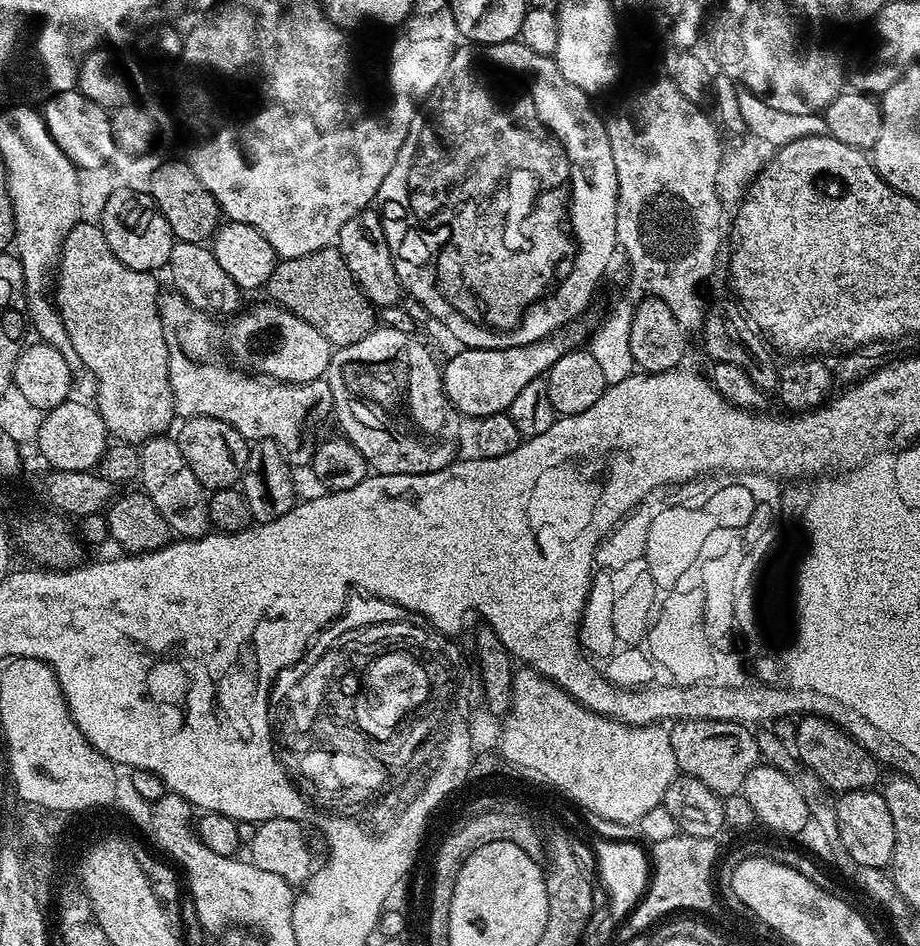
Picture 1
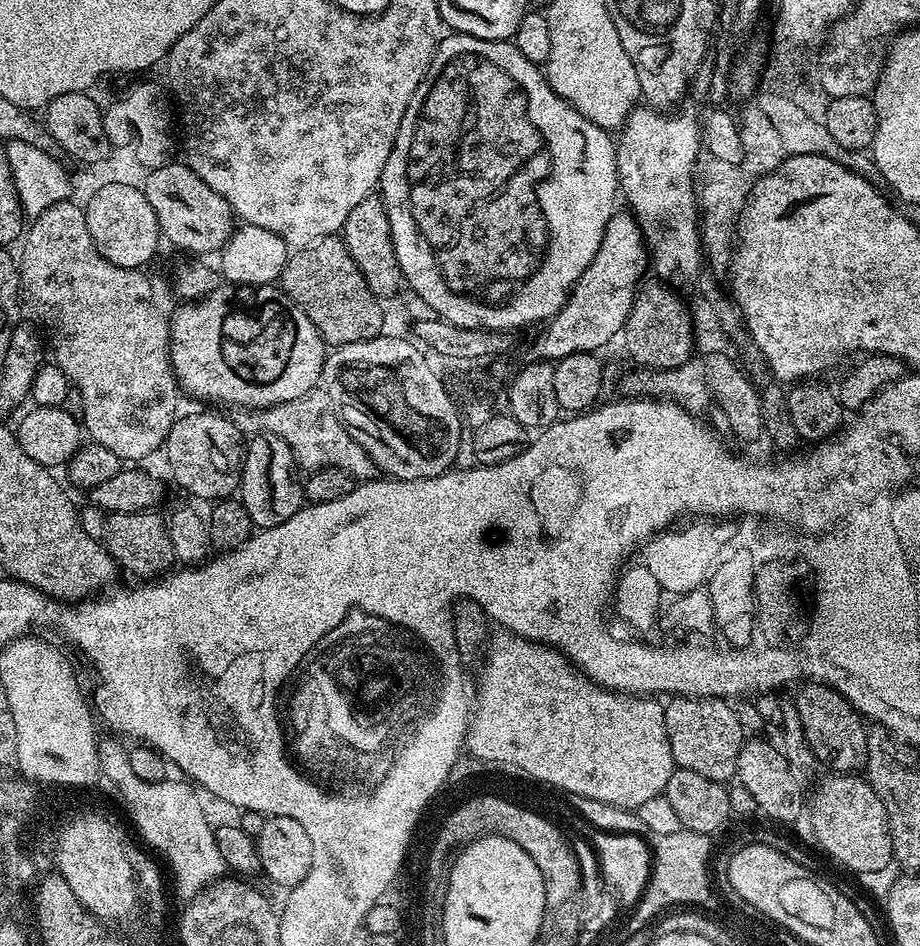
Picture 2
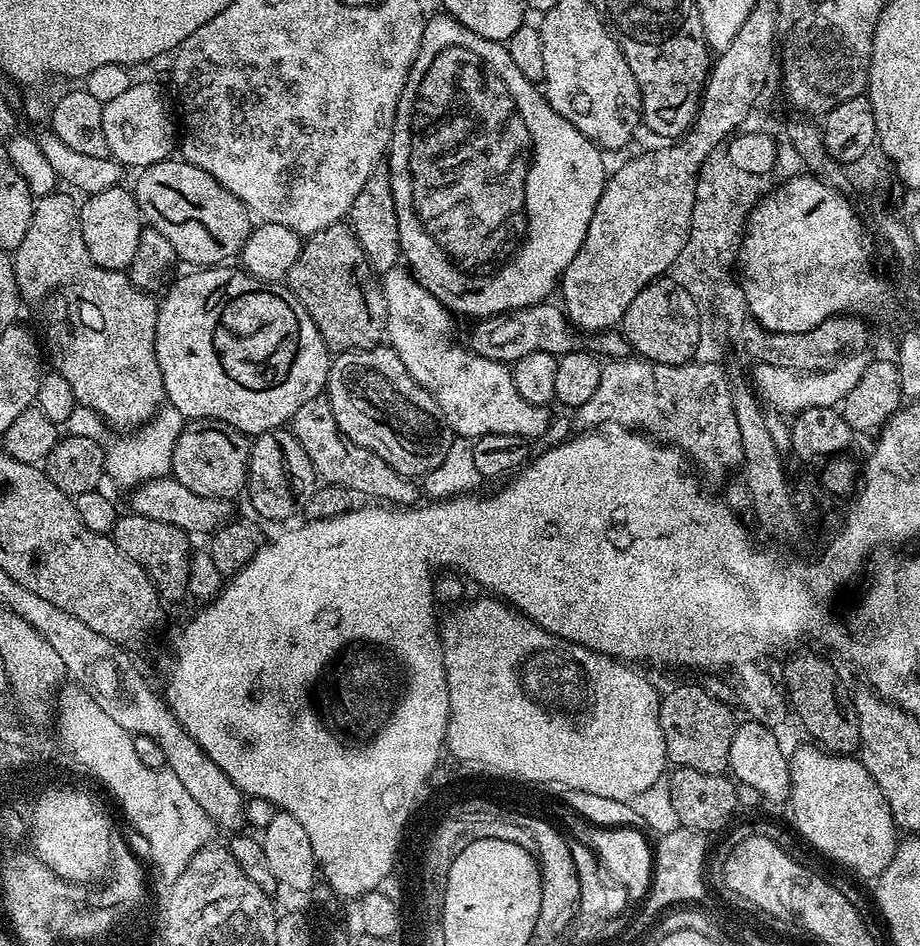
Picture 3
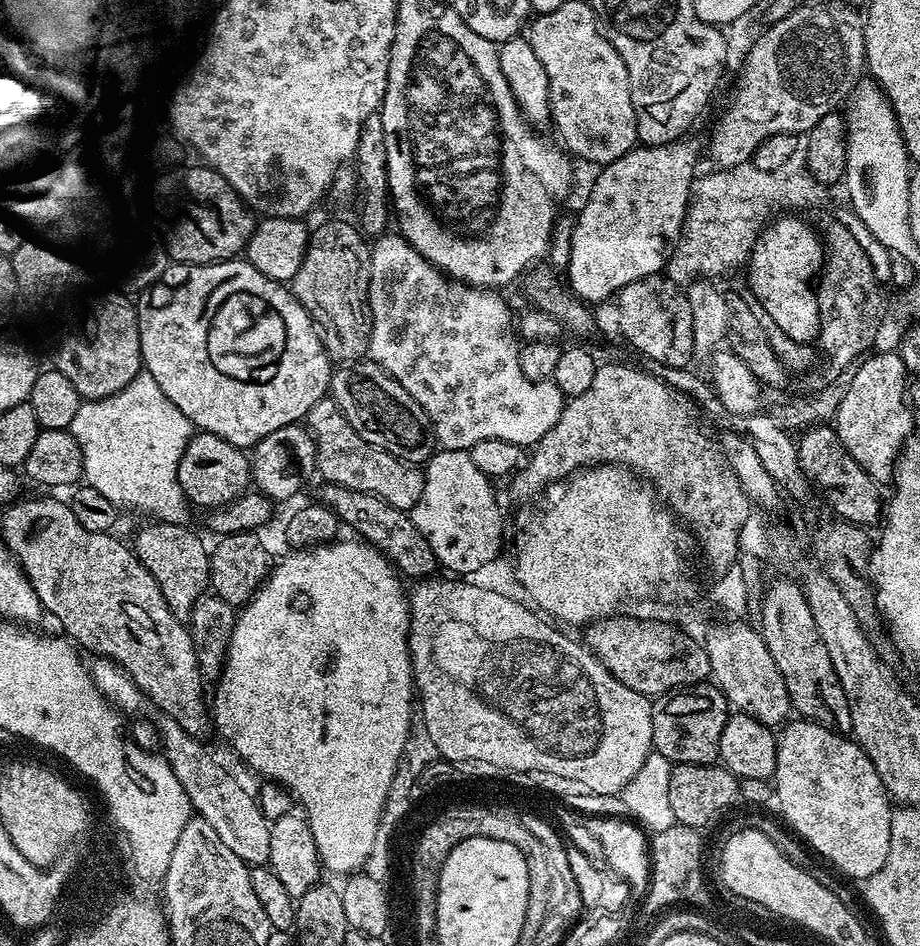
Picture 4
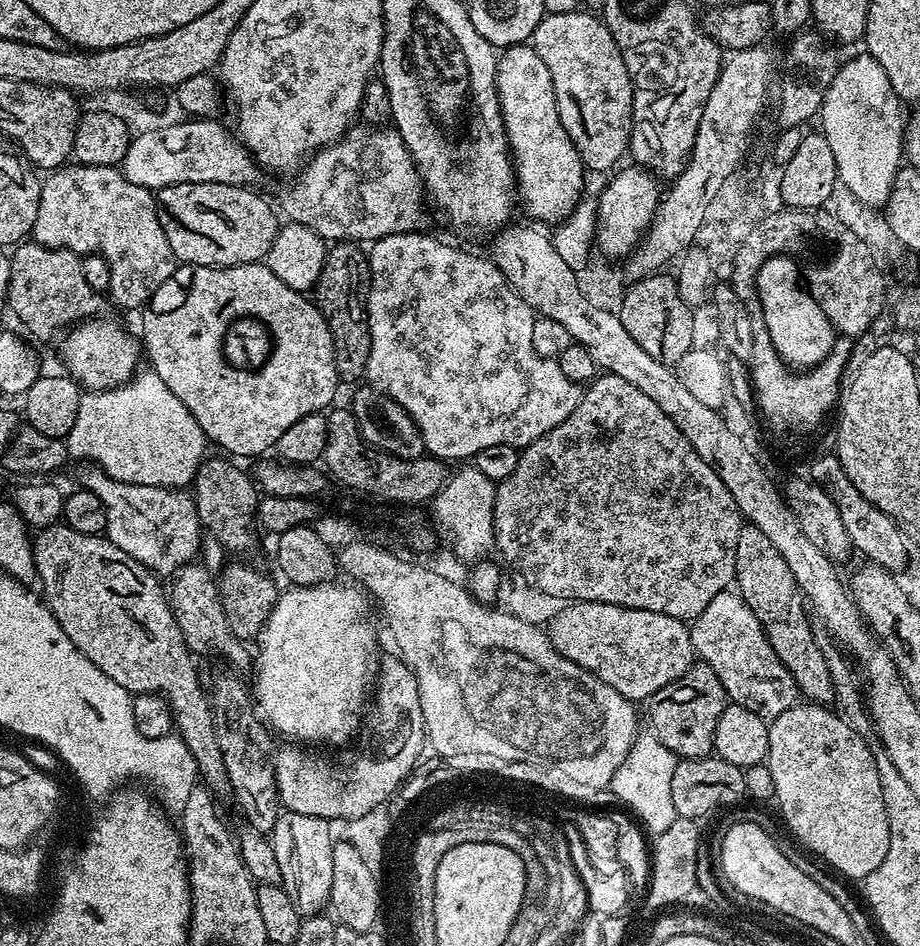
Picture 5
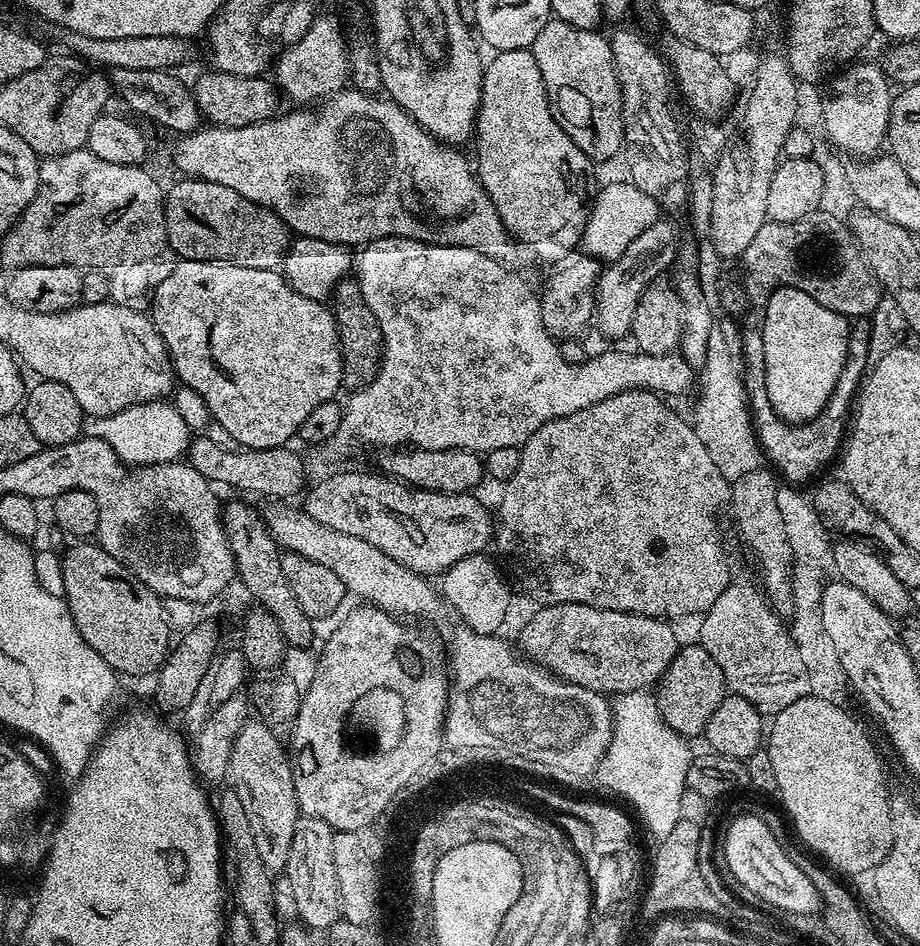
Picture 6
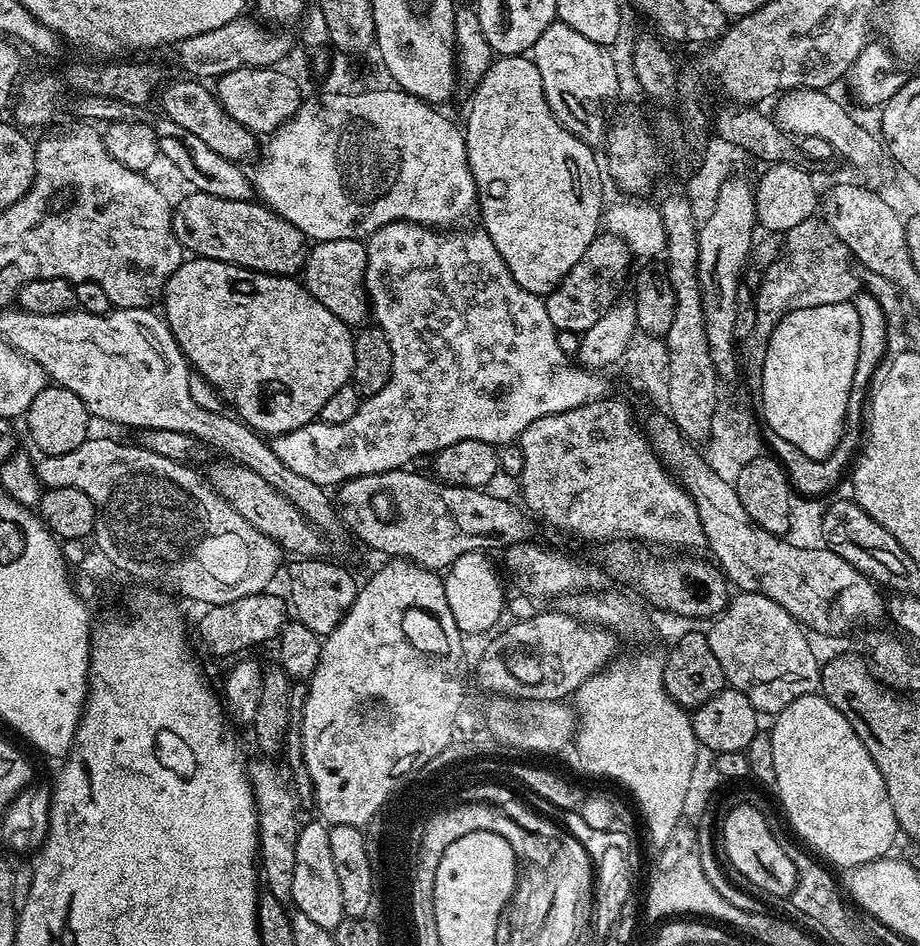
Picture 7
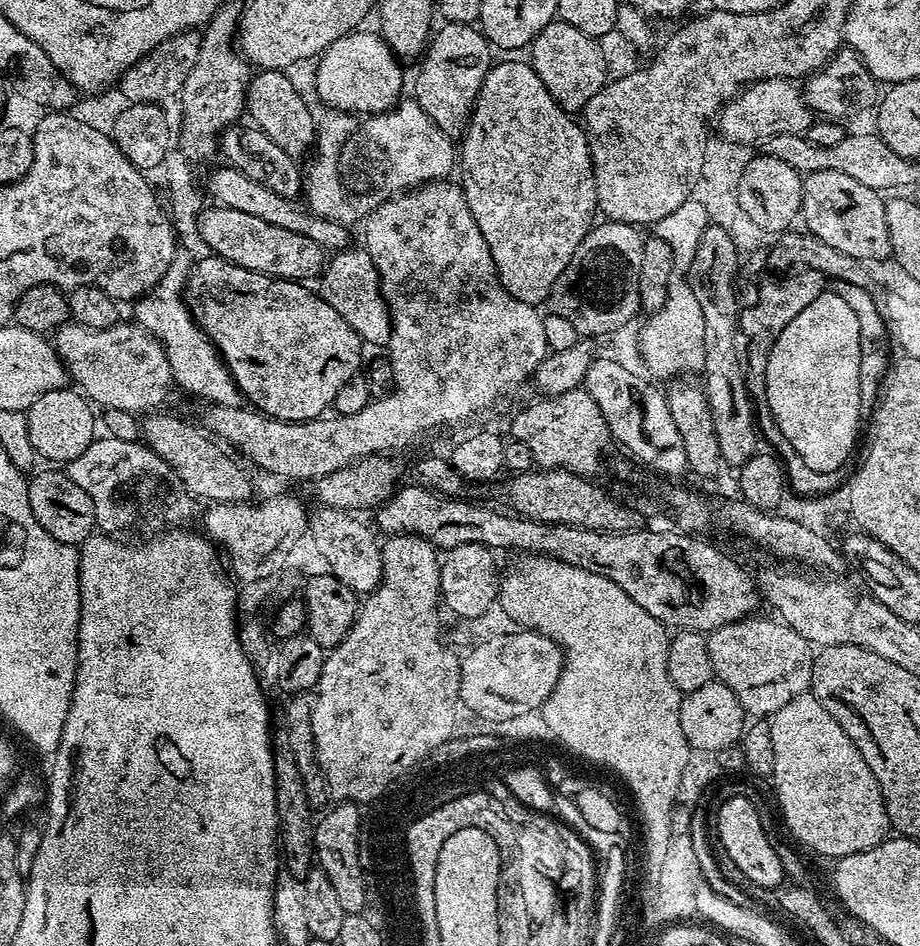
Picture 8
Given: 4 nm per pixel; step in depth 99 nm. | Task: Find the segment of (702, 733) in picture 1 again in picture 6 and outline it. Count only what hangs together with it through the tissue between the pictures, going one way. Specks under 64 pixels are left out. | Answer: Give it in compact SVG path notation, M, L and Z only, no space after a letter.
M692 642L679 649L654 688L656 705L670 730L685 738L699 737L710 722L710 714L718 710L718 702L726 695L728 683L722 674L722 666L706 654L699 642Z

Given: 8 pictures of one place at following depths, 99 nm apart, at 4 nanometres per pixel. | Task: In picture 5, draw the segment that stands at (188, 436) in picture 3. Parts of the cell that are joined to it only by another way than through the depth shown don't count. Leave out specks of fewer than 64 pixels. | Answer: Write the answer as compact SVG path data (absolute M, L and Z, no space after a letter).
M205 459L198 469L196 478L190 485L192 499L196 501L196 509L198 510L198 518L203 527L209 532L213 532L224 547L225 553L232 552L248 552L256 544L257 525L254 521L258 516L258 485L251 475L248 476L239 468L239 463L233 462L231 459L224 460Z

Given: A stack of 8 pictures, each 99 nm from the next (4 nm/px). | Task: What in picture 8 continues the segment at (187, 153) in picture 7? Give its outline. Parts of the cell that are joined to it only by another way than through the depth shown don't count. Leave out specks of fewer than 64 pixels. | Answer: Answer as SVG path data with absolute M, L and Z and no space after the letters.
M221 166L216 168L208 176L208 192L213 196L215 203L221 208L230 210L242 210L242 214L254 214L254 218L262 218L262 222L270 222L270 226L282 226L282 230L294 230L294 234L306 234L306 238L314 238L318 246L335 254L344 251L353 243L349 225L339 224L333 220L327 220L321 216L315 216L304 206L299 208L299 203L282 198L274 194L266 186L254 182L242 170Z

